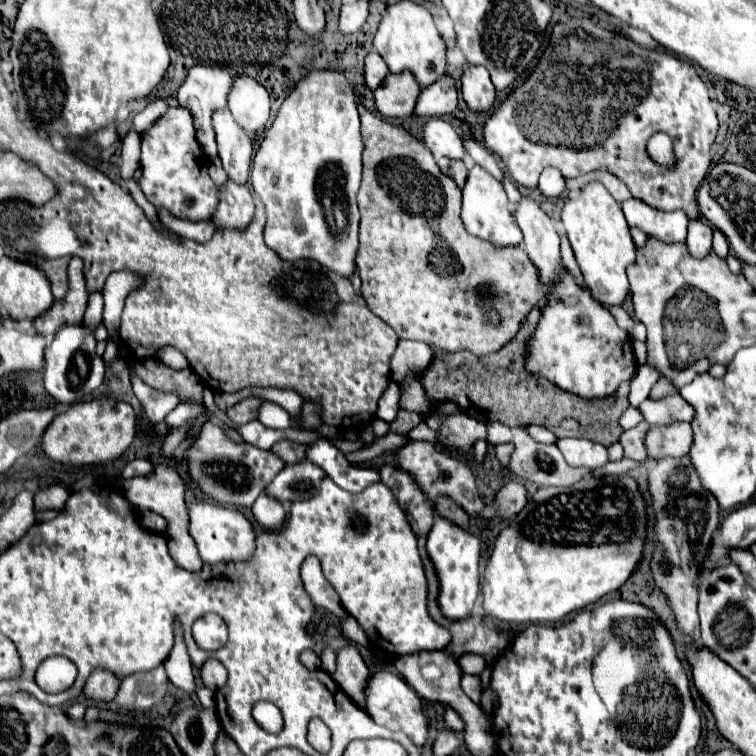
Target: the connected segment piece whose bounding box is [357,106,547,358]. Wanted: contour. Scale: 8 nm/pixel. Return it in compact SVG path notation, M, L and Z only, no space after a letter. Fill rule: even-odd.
M359 106L359 116L361 116L361 138L363 138L365 150L363 150L363 180L361 180L361 188L359 188L359 194L357 194L357 202L359 202L359 210L361 210L361 226L359 226L359 242L361 242L361 246L359 246L359 252L357 252L357 266L359 266L359 276L361 276L361 282L363 282L361 292L363 292L363 298L367 302L367 308L373 314L377 314L381 320L385 320L397 332L399 338L423 340L423 342L431 344L437 352L443 352L443 354L455 354L455 352L461 352L461 350L469 350L475 356L483 358L487 354L493 354L493 352L501 350L505 344L509 344L517 336L517 332L521 330L521 322L527 318L527 314L535 306L539 306L545 300L545 292L547 292L547 288L539 284L537 270L529 262L525 250L523 248L493 248L493 246L485 244L483 240L479 240L479 238L471 238L465 232L463 222L459 218L459 208L461 208L461 190L459 188L463 188L465 180L467 180L467 166L463 162L441 158L439 166L437 166L435 160L433 160L433 154L429 152L429 148L425 148L423 142L413 138L403 128L393 126L393 124L381 120L377 114L369 112L365 106ZM477 284L497 284L495 296L501 296L501 290L505 292L505 296L501 296L501 304L499 304L501 316L505 316L505 322L501 322L501 328L489 328L485 324L485 316L481 316L481 310L475 306L475 302L473 302L473 288L477 288Z

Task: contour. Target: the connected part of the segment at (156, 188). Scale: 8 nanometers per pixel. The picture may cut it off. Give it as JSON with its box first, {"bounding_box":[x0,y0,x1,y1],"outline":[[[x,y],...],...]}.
{"bounding_box":[139,106,219,222],"outline":[[[171,106],[151,130],[143,132],[139,186],[155,208],[167,208],[173,216],[189,222],[211,220],[219,204],[219,188],[213,184],[207,168],[207,156],[203,156],[195,138],[195,126],[189,110]]]}

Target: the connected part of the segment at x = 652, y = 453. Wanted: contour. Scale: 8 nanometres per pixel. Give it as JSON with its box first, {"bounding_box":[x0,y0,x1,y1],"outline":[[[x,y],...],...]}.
{"bounding_box":[645,422,693,462],"outline":[[[671,422],[663,426],[651,426],[645,436],[647,462],[659,462],[663,458],[683,458],[689,452],[693,430],[689,422]]]}

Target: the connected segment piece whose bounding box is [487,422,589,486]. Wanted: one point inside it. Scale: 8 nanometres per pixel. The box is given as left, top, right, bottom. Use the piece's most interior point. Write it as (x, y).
(545, 465)

